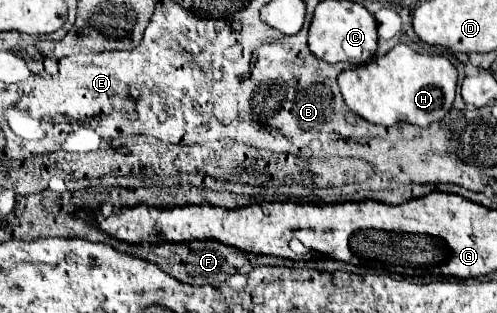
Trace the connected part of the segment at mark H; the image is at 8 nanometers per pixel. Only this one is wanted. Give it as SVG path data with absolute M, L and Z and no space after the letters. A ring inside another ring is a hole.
M395 45L383 57L377 57L359 67L345 69L337 77L337 83L341 87L345 103L369 123L411 123L429 127L431 123L441 121L453 105L457 69L443 55L421 55L407 45Z

